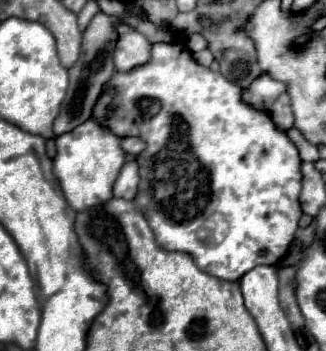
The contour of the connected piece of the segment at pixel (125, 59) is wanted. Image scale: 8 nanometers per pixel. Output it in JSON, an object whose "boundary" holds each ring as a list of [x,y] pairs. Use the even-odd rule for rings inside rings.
{"boundary":[[[120,25],[118,33],[120,33],[120,39],[114,51],[116,69],[120,73],[126,73],[140,65],[146,65],[150,61],[152,43],[142,33],[130,29],[128,25]]]}

